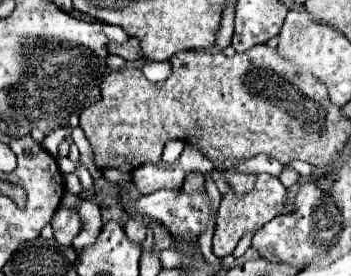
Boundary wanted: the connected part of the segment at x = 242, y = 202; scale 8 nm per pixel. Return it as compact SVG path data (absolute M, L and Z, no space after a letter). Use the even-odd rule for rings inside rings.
M214 170L212 178L222 194L222 202L220 202L220 212L218 212L218 224L214 230L214 240L212 240L212 252L218 258L230 256L238 244L238 240L244 236L244 232L248 230L260 230L266 222L270 222L274 216L278 216L284 208L286 202L286 188L280 184L280 180L276 176L270 174L258 174L256 184L252 188L252 192L240 196L232 190L232 186L226 180L226 174L222 170Z

